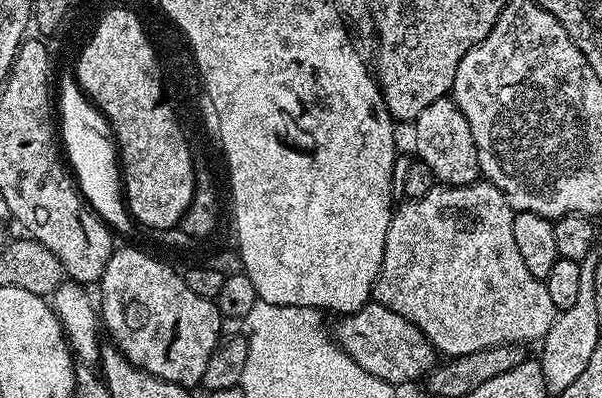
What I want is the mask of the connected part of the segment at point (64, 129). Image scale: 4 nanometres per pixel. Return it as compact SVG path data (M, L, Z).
M65 77L61 79L60 88L62 95L56 98L56 106L60 111L60 142L78 188L91 208L102 215L111 227L122 226L128 222L130 213L124 212L124 205L118 199L118 180L110 150L110 130L100 114L100 104L88 90L74 88L74 84Z

